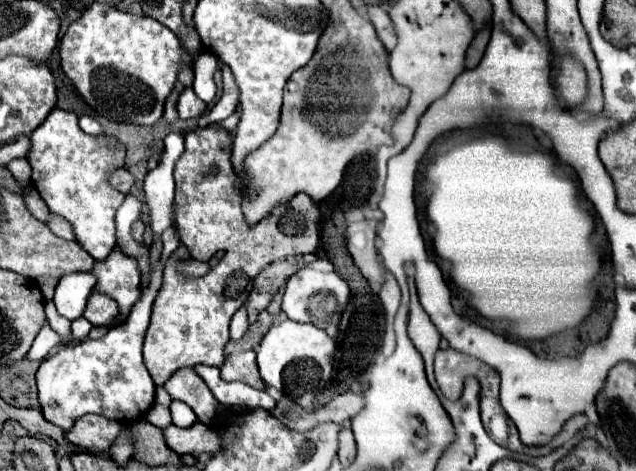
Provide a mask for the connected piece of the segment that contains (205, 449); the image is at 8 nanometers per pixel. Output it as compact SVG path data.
M199 421L193 423L193 427L189 427L189 429L169 425L163 433L165 433L167 445L173 451L177 451L179 455L183 455L183 453L191 453L191 455L217 453L221 449L221 437Z

